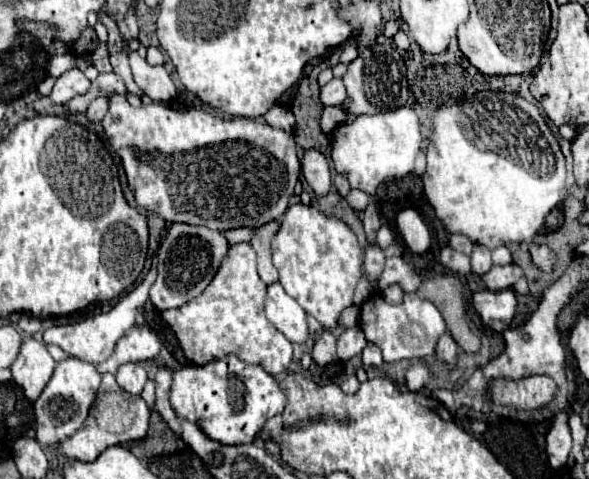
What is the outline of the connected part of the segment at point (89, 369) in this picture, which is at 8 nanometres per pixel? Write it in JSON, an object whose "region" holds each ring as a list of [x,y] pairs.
{"region":[[[69,357],[61,363],[57,363],[53,377],[49,379],[47,387],[43,389],[43,393],[39,395],[39,399],[35,401],[33,409],[35,409],[35,439],[37,443],[47,449],[57,441],[63,441],[67,437],[71,437],[87,419],[89,407],[95,399],[95,393],[99,389],[101,383],[101,375],[97,373],[95,365],[85,363],[77,357]]]}

